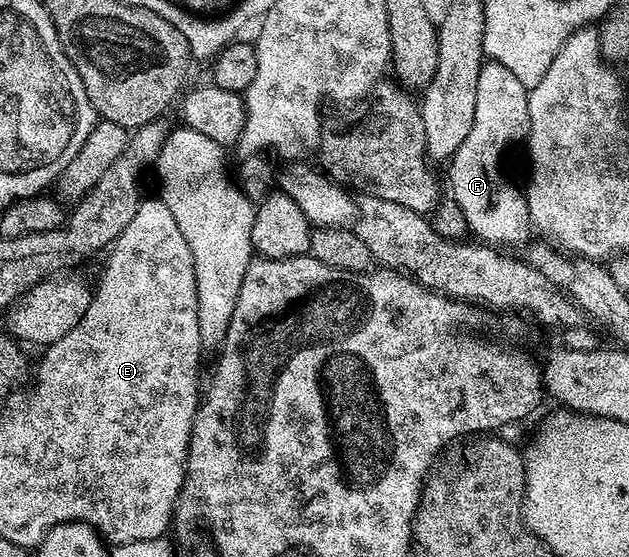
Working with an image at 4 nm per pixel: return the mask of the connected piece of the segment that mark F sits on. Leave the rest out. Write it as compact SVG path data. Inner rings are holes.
M485 62L478 77L476 112L474 114L472 128L470 129L466 139L464 139L462 144L459 145L459 149L453 153L448 163L448 166L450 166L448 169L448 185L452 193L450 194L451 200L456 203L460 207L462 213L464 213L464 217L469 227L469 232L473 236L476 236L479 240L482 240L490 245L497 245L500 247L505 247L504 245L520 245L525 241L526 237L532 233L532 224L530 222L530 215L527 209L525 192L519 184L517 186L510 178L506 177L504 173L504 163L506 161L506 157L516 145L521 146L525 142L526 135L530 131L530 122L528 121L528 95L529 90L520 83L520 81L518 81L518 78L514 75L514 73L512 73L512 71L510 71L510 69L504 67L504 65L498 62Z

